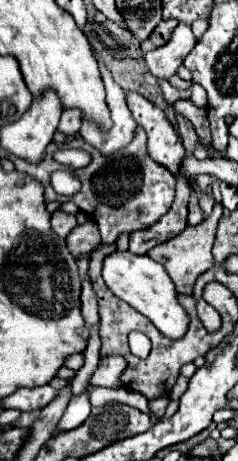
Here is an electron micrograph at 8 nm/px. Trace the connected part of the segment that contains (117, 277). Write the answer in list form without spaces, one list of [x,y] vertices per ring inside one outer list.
[[[116,250],[104,258],[102,278],[114,296],[128,302],[132,308],[136,308],[146,318],[150,318],[150,322],[164,336],[172,336],[172,340],[176,340],[186,332],[190,320],[188,320],[186,312],[182,310],[182,306],[178,304],[174,284],[172,284],[170,276],[166,274],[166,270],[162,268],[162,264],[154,262],[148,256],[138,256],[138,254],[132,254],[128,250],[126,252]]]

